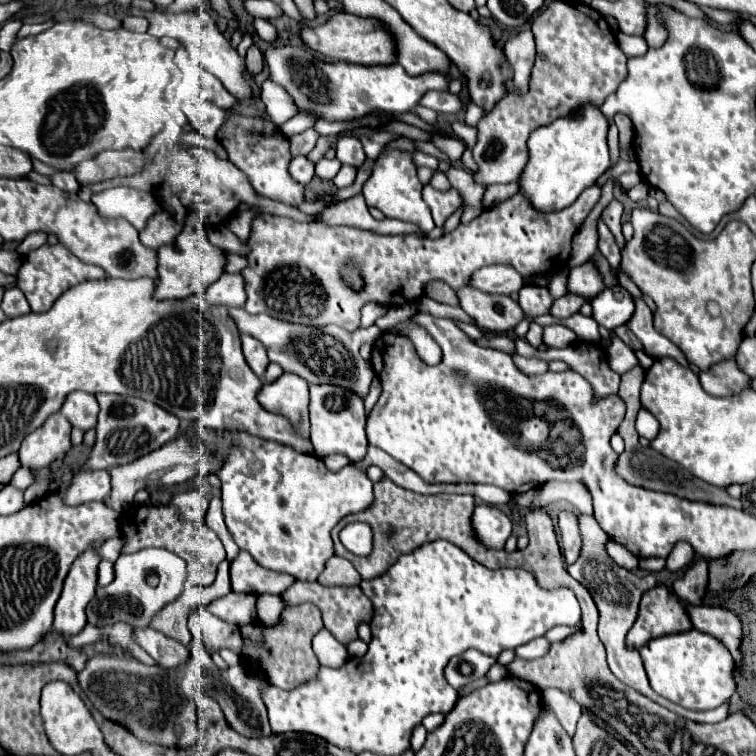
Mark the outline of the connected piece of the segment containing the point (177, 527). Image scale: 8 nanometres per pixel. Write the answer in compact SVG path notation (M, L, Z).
M173 504L165 506L131 506L123 516L121 516L121 538L123 538L123 548L121 554L137 552L149 546L159 546L165 550L175 552L179 558L187 562L187 572L191 578L195 578L195 584L201 586L211 586L215 580L215 572L221 560L225 560L225 548L217 534L207 528L203 520L197 522L185 522L179 520L179 512Z

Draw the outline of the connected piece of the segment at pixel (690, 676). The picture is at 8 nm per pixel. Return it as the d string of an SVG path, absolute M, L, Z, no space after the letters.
M699 630L655 638L649 644L645 644L639 650L639 654L643 658L651 688L659 696L687 710L713 710L725 704L735 692L733 682L735 664L729 650L713 636L703 634Z

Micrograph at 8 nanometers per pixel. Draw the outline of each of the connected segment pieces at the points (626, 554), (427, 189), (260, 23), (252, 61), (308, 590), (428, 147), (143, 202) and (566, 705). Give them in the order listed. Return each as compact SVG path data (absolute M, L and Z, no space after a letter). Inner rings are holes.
M613 540L607 544L609 548L611 548L611 556L615 558L615 562L619 564L619 566L623 566L623 568L629 568L629 570L637 570L639 568L639 558L635 558L635 556L631 556L631 552L627 550L627 548L623 548L623 546L619 546L619 544L615 544Z
M431 184L423 186L423 200L431 208L431 214L437 226L443 226L447 216L463 204L463 196L459 194L459 190L449 188L441 192L441 190L435 190Z
M255 18L253 26L255 26L255 30L257 30L257 34L259 34L261 40L265 40L267 44L275 44L277 42L277 28L269 20Z
M255 44L247 50L245 66L247 66L249 76L255 76L255 74L259 74L259 72L263 70L263 54L261 54L261 50L259 50Z
M295 582L291 584L283 594L283 604L285 608L295 606L295 604L303 604L303 602L313 602L315 606L319 606L319 610L323 612L323 620L327 620L327 630L333 632L333 636L341 642L341 644L349 644L351 640L357 640L357 626L361 622L371 622L371 600L367 600L367 596L363 596L363 590L359 586L321 586L317 582Z
M413 140L413 144L415 144L415 148L419 150L419 152L425 152L425 154L431 154L431 156L435 156L435 158L439 158L439 160L445 160L447 164L451 164L449 162L449 158L443 154L443 152L439 152L433 144L427 144L427 142L421 142L421 140Z
M115 186L91 196L99 216L105 218L123 218L141 232L147 226L147 220L159 212L151 192L143 192L131 186Z
M555 688L545 690L543 696L549 702L549 706L553 708L553 712L557 714L561 726L573 736L577 720L581 718L581 706L573 698L569 698L567 694L563 694L561 690L555 690Z

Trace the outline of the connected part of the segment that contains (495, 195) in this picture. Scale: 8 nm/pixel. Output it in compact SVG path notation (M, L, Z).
M517 182L487 186L487 190L485 190L485 194L483 194L483 200L481 200L481 208L483 208L483 210L493 208L495 204L501 204L503 200L511 198L511 196L513 196L513 194L517 194L517 192L519 192Z

